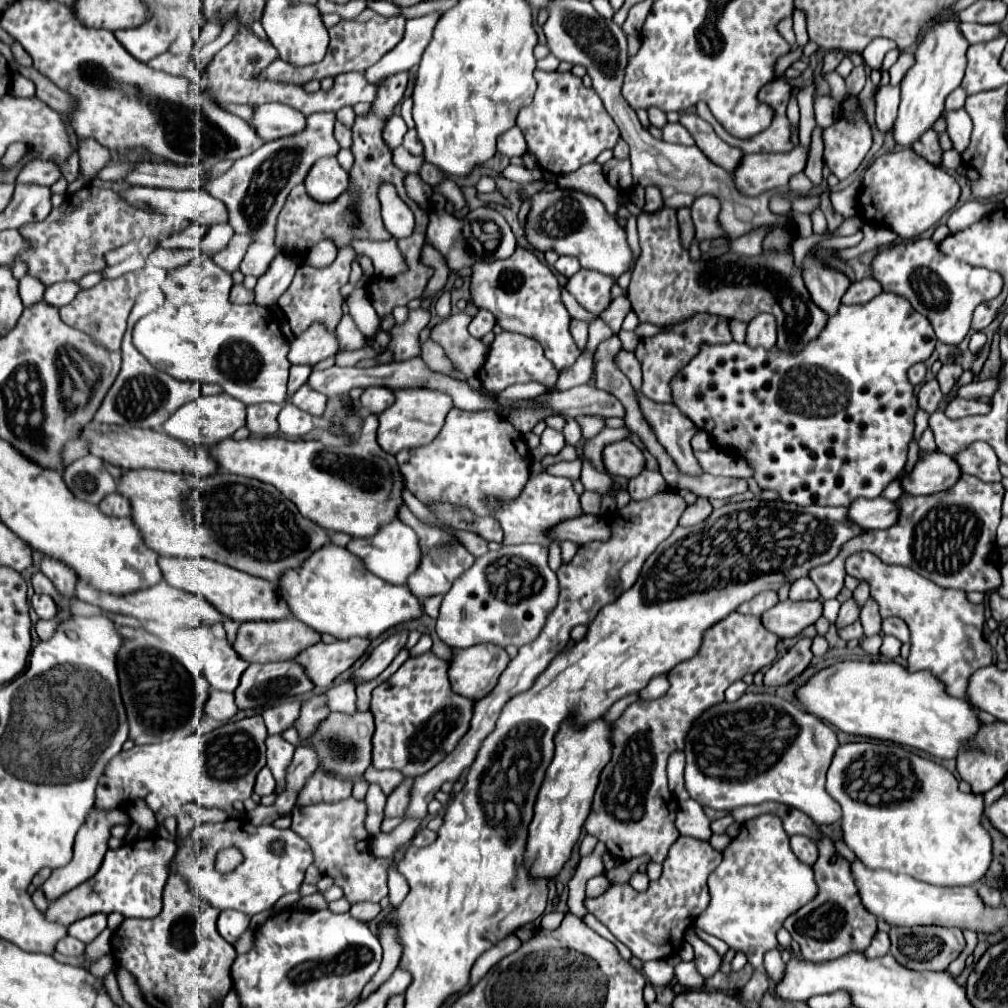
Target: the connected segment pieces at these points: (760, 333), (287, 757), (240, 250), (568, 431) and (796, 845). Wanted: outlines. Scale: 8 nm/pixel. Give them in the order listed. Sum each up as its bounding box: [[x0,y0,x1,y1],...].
[[746,313,776,351],[266,735,294,793],[214,235,250,273],[562,419,580,445],[790,835,818,867]]

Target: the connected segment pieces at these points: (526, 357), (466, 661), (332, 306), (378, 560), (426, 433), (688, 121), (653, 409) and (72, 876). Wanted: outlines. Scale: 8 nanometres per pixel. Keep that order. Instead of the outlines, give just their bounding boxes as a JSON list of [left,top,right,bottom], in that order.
[[478,331,558,392],[450,643,510,701],[278,247,356,335],[346,521,420,585],[378,387,454,455],[680,113,744,173],[636,391,702,475],[42,807,130,901]]

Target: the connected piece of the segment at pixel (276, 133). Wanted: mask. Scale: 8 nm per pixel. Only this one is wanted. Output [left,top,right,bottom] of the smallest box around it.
[250,103,306,141]

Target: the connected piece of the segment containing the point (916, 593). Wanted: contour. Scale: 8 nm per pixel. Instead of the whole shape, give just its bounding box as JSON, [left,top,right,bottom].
[846,553,992,697]

